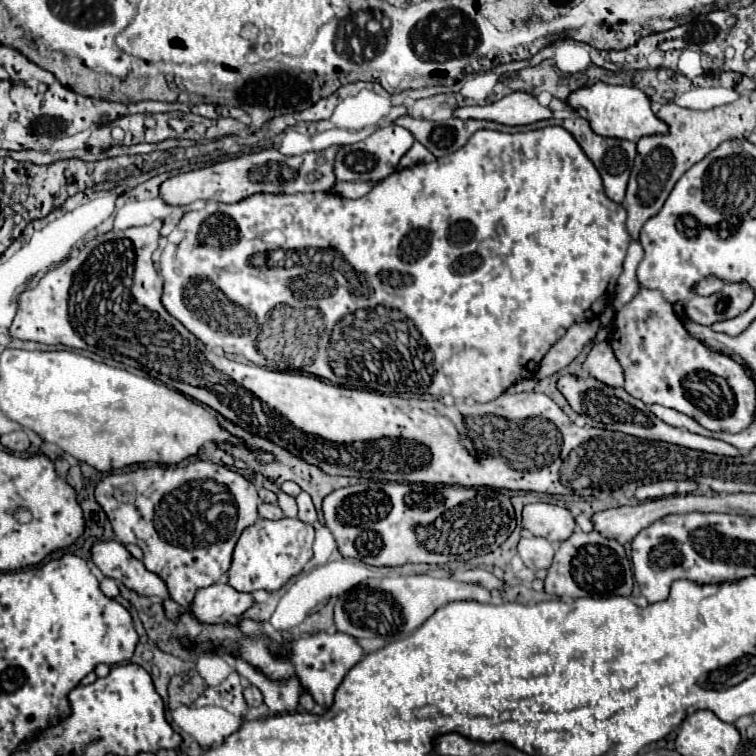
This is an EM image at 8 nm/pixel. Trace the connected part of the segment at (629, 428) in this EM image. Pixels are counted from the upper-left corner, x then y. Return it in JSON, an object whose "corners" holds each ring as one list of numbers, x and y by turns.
{"corners":[[568,374,568,376,562,376,558,380,558,390,566,396,568,404,578,414,586,416,586,422,590,426,606,428,606,430,618,430,618,432,624,432,624,434,630,434,636,438,646,438,646,440,662,440,662,442,670,442,670,444,700,450,700,452,710,452,710,454,720,454,720,456,740,456,740,450,734,448,732,444,728,444,724,440,716,440,716,438,706,438,706,436,688,432,684,428,668,426,666,422,658,420,652,412,650,412,650,422,648,422,648,406,644,402,638,402,630,394,626,394,624,388,608,388,590,376,588,378,576,378,576,376]]}

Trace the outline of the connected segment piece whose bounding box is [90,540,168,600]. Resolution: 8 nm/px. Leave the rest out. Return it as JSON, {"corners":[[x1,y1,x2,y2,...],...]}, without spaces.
{"corners":[[98,540,90,548,90,560,102,570,104,576,120,580,126,588,142,596,168,598,166,584,146,570,146,566,132,558,132,554,118,540]]}

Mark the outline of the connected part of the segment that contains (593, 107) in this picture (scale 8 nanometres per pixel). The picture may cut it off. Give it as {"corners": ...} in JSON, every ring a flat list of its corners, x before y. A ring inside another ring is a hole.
{"corners":[[594,82,584,88,578,88,570,92,566,98,566,104,582,118,590,122,590,128,598,136,608,136,608,138,624,138,638,142,642,136,650,134,666,134,668,126,656,118,656,114,650,110,650,100,648,96,634,86,612,86,604,82]]}

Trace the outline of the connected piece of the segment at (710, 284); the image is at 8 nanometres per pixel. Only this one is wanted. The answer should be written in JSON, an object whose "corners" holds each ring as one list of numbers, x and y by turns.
{"corners":[[708,276,698,282,698,294,714,294,714,292,722,290,722,286,724,286,722,280,718,280,716,276]]}

